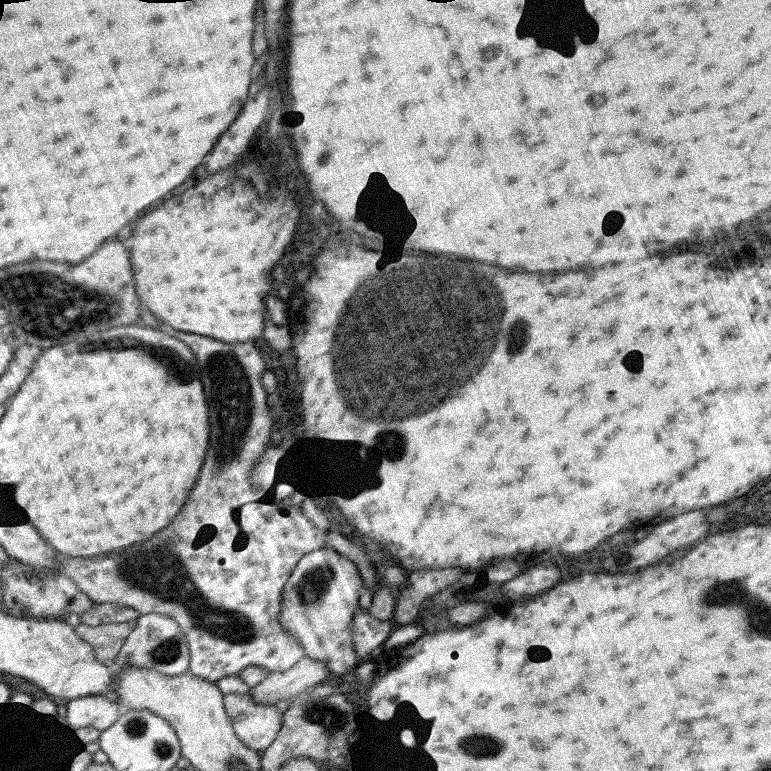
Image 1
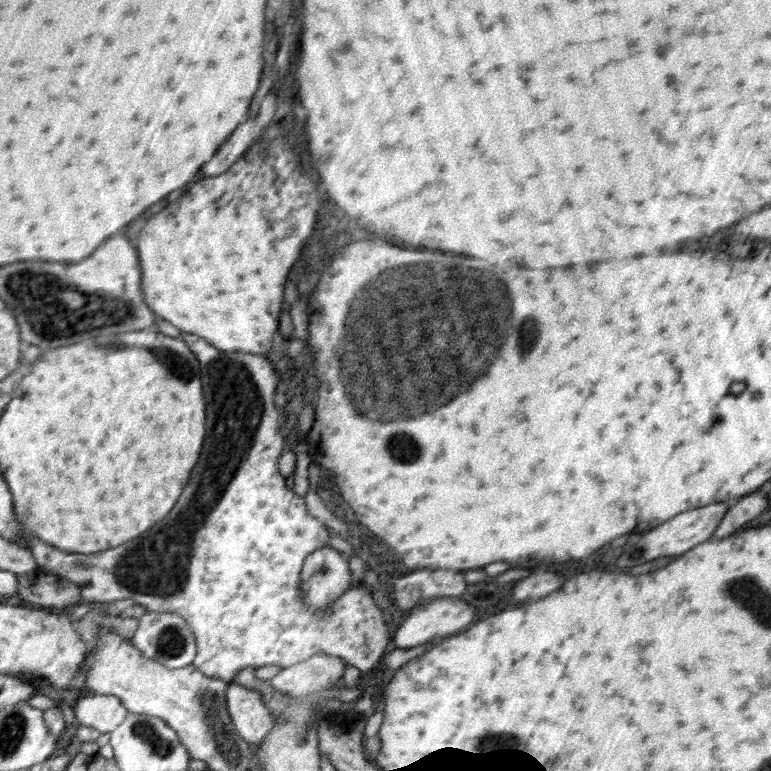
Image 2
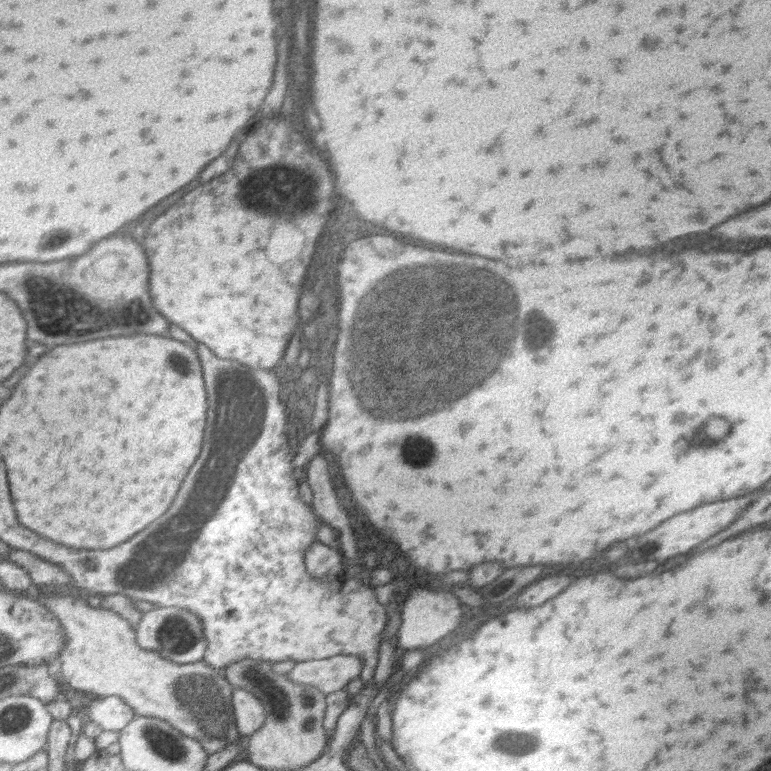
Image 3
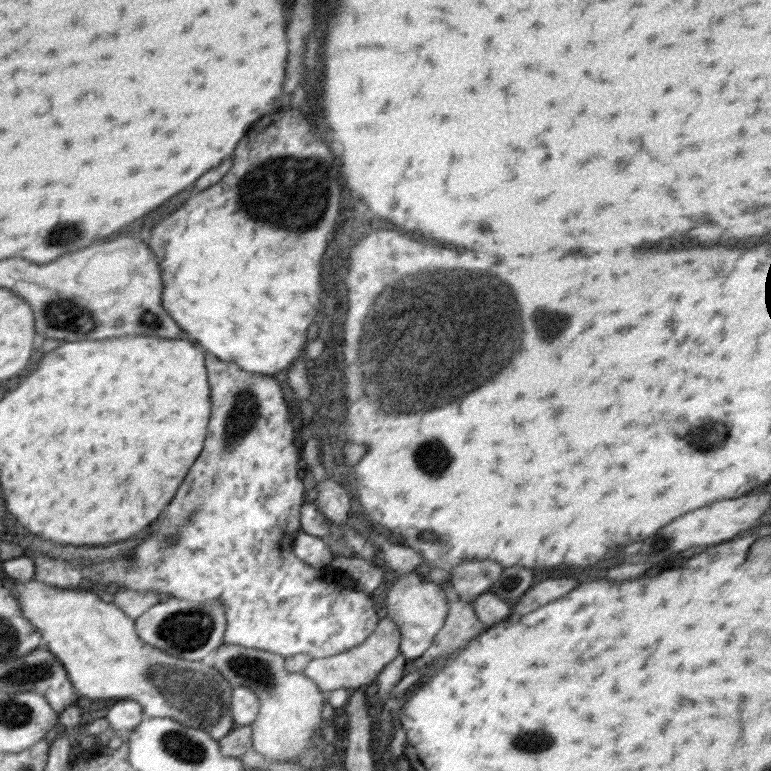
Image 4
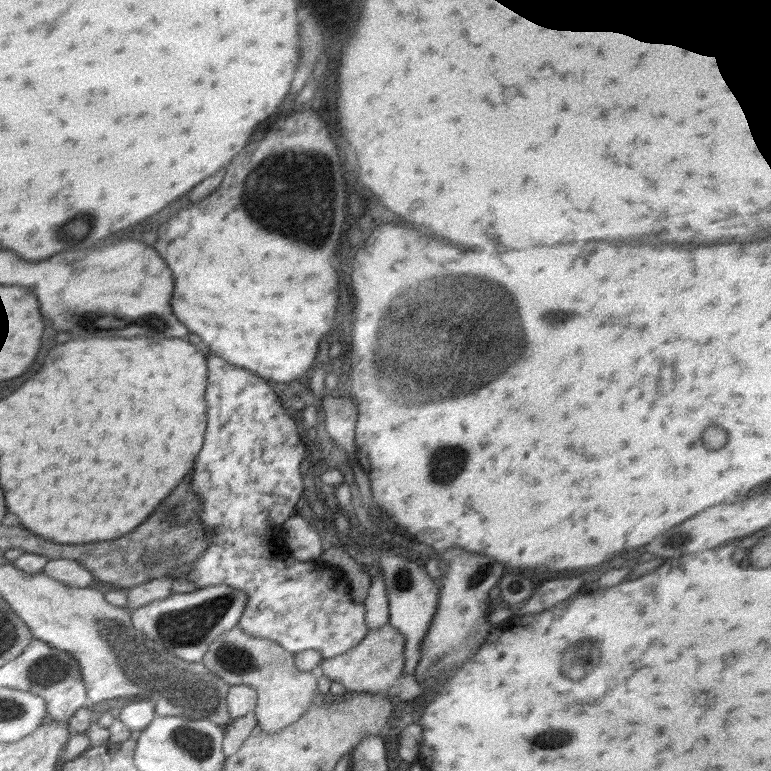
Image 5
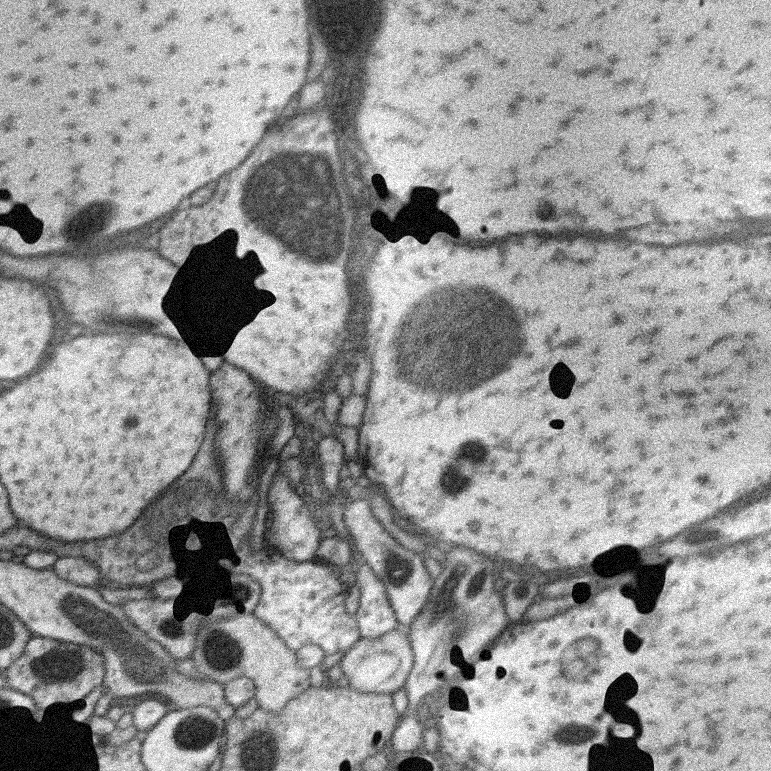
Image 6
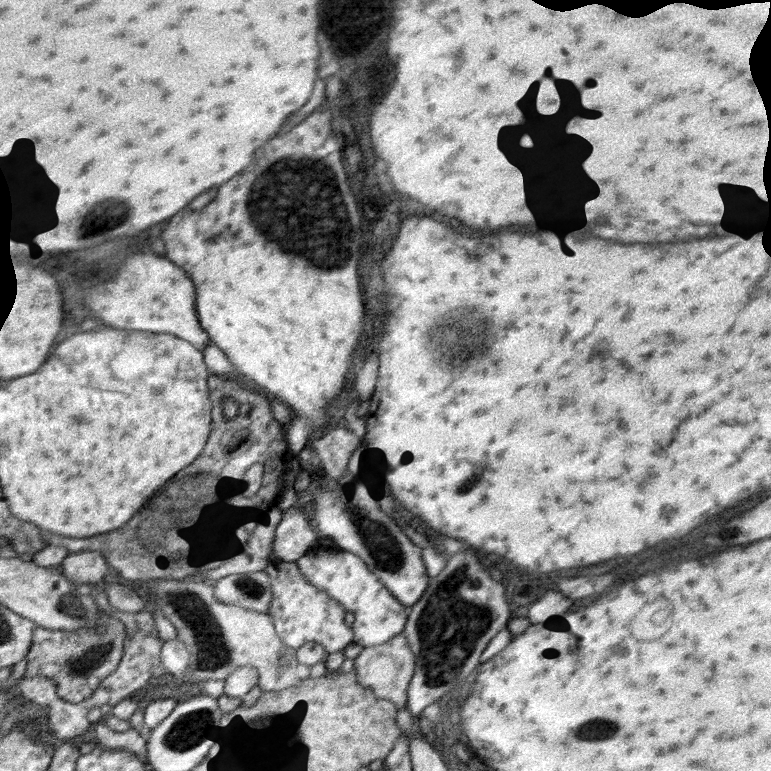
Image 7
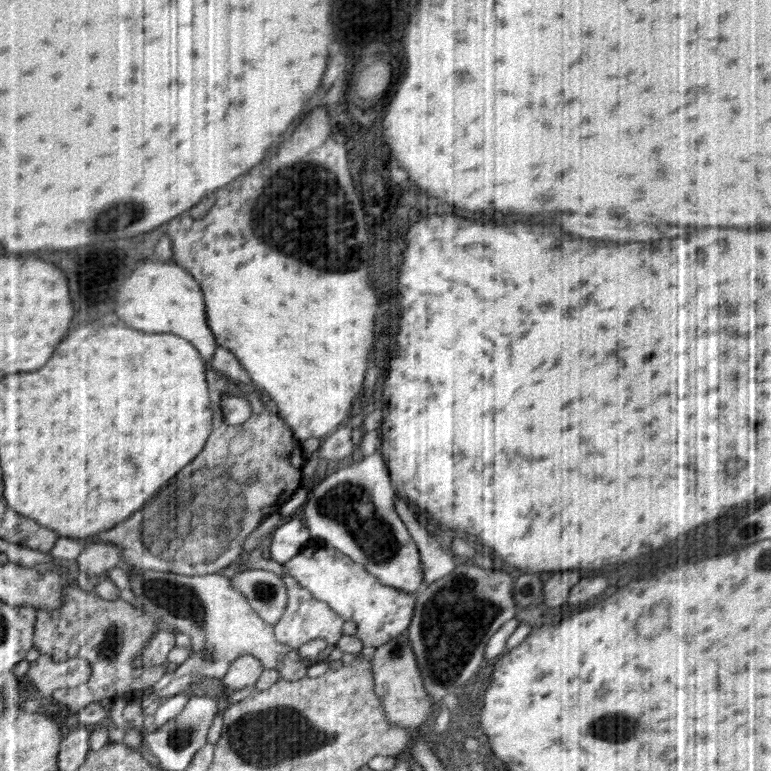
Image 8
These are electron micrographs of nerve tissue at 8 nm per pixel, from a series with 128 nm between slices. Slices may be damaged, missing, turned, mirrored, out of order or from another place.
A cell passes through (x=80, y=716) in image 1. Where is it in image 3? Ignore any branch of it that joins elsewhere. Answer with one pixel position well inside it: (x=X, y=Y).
(x=112, y=714)

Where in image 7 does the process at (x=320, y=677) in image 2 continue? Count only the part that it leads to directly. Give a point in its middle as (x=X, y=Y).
(x=387, y=670)

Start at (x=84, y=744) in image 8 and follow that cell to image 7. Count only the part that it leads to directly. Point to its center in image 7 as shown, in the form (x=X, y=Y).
(x=62, y=769)

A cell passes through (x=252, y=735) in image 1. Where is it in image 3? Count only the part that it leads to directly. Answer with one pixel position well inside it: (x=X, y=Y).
(x=250, y=715)

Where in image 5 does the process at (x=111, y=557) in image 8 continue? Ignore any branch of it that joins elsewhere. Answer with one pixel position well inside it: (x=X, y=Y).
(x=67, y=571)

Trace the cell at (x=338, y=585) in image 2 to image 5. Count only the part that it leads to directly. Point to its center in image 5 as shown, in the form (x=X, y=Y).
(x=304, y=541)

